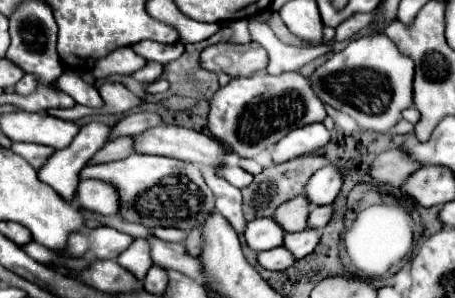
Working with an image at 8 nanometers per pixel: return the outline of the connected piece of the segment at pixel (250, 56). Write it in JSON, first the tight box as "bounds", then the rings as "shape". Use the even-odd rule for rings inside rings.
{"bounds":[201,41,267,77],"shape":[[[255,41],[249,45],[219,43],[203,49],[201,67],[207,71],[223,71],[231,77],[247,77],[257,71],[265,71],[267,53]]]}

